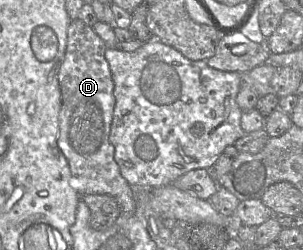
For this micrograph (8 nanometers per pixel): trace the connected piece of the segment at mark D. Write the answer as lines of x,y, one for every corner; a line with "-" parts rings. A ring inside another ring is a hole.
79,19
71,20
67,29
64,59
58,71
62,103
59,112
57,144
69,164
70,185
80,196
86,194
110,195
118,202
122,214
131,215
135,211
133,188
121,176
119,166
114,159
114,146
109,141
115,97
112,74
105,58
106,49
105,42
94,32
92,27

